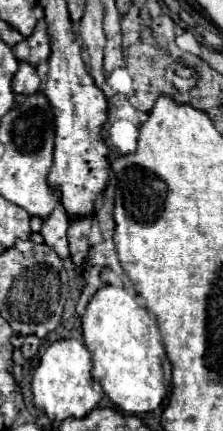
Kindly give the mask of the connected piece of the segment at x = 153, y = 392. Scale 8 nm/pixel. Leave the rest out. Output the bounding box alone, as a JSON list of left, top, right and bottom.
[82,285,168,413]

